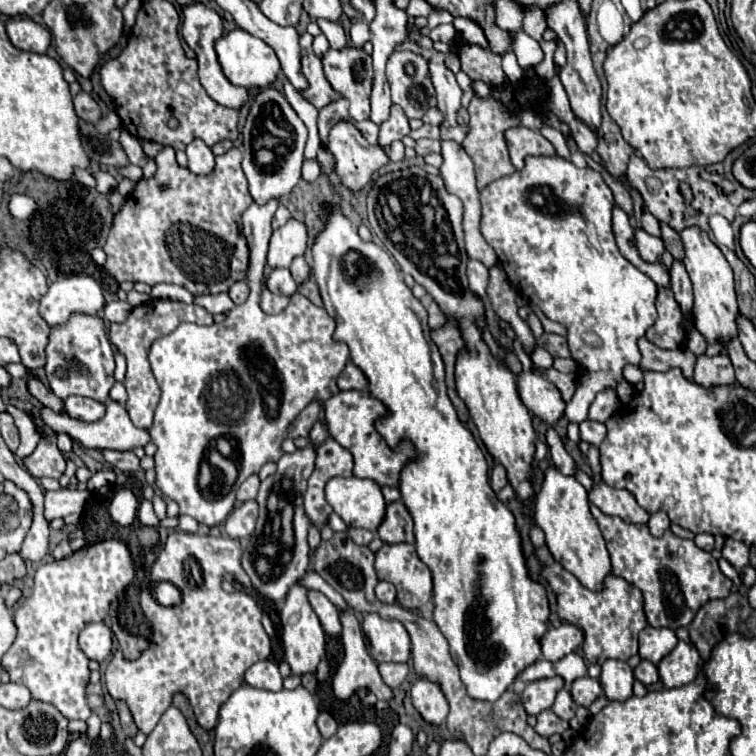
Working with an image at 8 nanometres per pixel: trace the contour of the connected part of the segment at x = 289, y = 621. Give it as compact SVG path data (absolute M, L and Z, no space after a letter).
M294 584L290 588L290 594L286 598L284 608L280 610L280 620L282 627L282 646L286 660L292 668L292 674L308 674L308 672L316 672L316 666L320 662L320 658L324 656L324 646L326 646L326 634L320 626L320 620L316 616L316 612L312 610L310 602L308 602L308 590L302 584Z

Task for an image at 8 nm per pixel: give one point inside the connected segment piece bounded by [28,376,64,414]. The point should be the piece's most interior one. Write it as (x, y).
(44, 395)

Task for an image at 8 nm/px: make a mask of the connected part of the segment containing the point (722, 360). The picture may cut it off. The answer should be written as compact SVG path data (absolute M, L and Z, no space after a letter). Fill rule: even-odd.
M726 354L718 356L698 356L694 366L694 382L710 388L720 386L726 382L736 382L734 378L734 366L730 366L730 358Z

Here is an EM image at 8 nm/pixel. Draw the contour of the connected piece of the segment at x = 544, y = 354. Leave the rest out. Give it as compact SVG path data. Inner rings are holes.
M536 348L530 358L532 358L532 362L534 362L536 368L550 368L552 362L554 362L554 358L550 356L550 352L542 350L542 348Z

